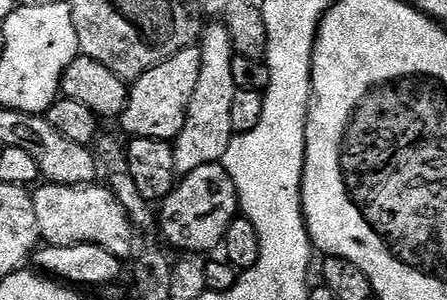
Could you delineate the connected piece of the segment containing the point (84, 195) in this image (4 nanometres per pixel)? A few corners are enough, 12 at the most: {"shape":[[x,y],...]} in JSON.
{"shape":[[43,183],[46,244],[89,243],[120,259],[135,224],[106,184]]}

